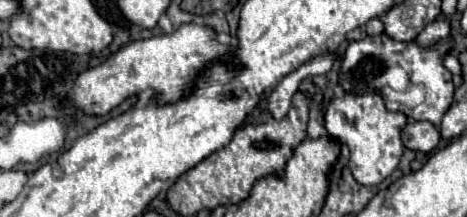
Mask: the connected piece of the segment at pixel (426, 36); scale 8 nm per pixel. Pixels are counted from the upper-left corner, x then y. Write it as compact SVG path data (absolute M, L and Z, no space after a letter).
M435 19L433 23L429 23L429 25L419 33L417 43L429 47L429 45L437 43L439 39L443 39L443 37L447 37L447 35L449 35L449 23L447 23L445 19Z

